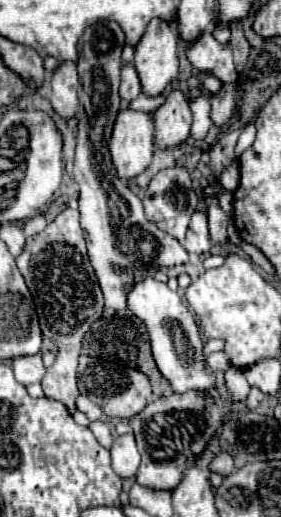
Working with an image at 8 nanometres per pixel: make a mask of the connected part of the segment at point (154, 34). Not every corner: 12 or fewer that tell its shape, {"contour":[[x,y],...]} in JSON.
{"contour":[[161,18],[135,46],[147,96],[177,76],[177,34]]}

